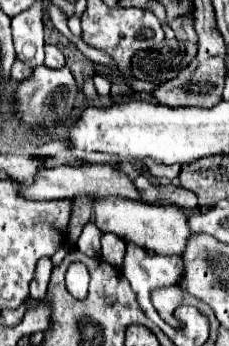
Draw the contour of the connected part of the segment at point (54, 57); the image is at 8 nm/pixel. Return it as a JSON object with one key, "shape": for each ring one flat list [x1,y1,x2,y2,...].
{"shape":[[45,45,45,63,43,65,45,67,53,67,53,69,63,67,65,65,65,57,55,45]]}

